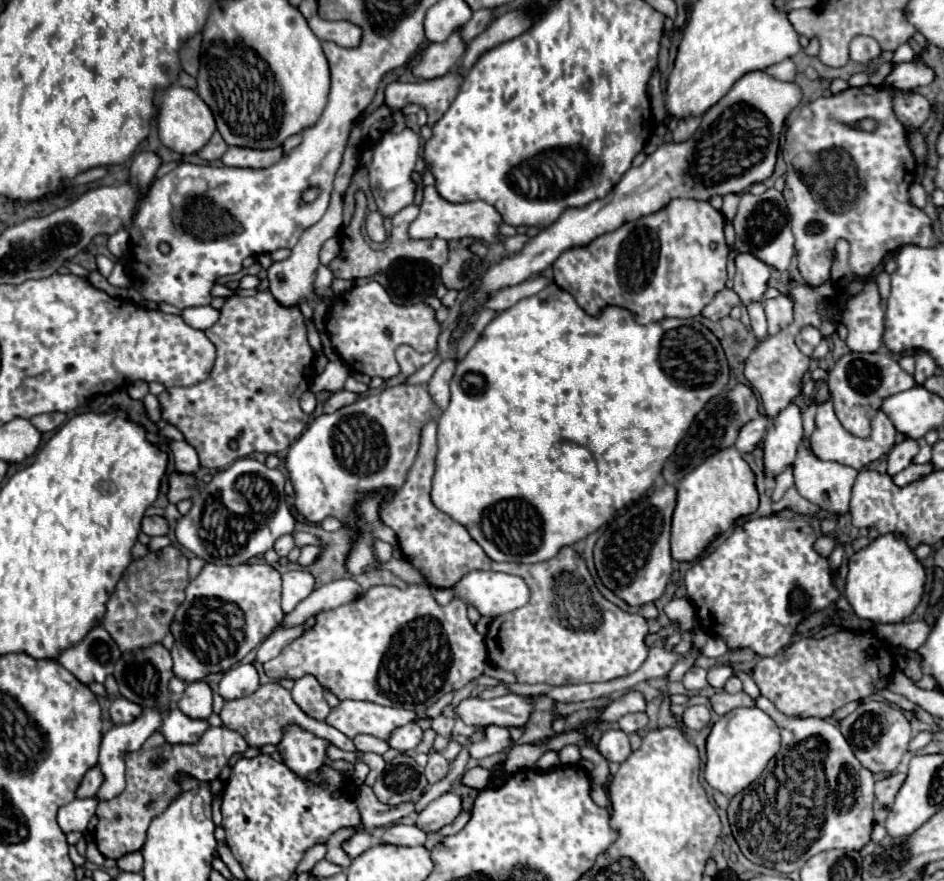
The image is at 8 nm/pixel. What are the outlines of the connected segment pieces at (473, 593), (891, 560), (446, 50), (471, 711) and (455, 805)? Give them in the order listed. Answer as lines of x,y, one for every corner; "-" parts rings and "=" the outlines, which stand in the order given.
472,571
464,575
456,587
458,597
472,603
480,615
498,617
520,609
530,601
530,589
522,577
492,571
=
880,535
868,547
856,551
850,557
848,567
850,571
846,577
844,593
858,617
874,623
898,623
918,607
926,573
904,535
=
456,29
448,37
448,41
444,41
442,45
430,45
422,53
420,63
412,69
412,73
416,77
424,77
424,79
444,77
460,65
464,51
466,51
466,43
460,35
460,29
=
516,693
496,697
490,701
480,697
468,697
454,707
454,713
466,725
474,727
488,727
488,725
518,727
528,723
529,715
532,713
532,703
529,697
=
444,793
438,799
434,799
424,811
420,811
416,815
416,825
420,829
424,829
426,833
438,831
444,825
452,823
458,817
460,809
462,809
460,797
454,793

